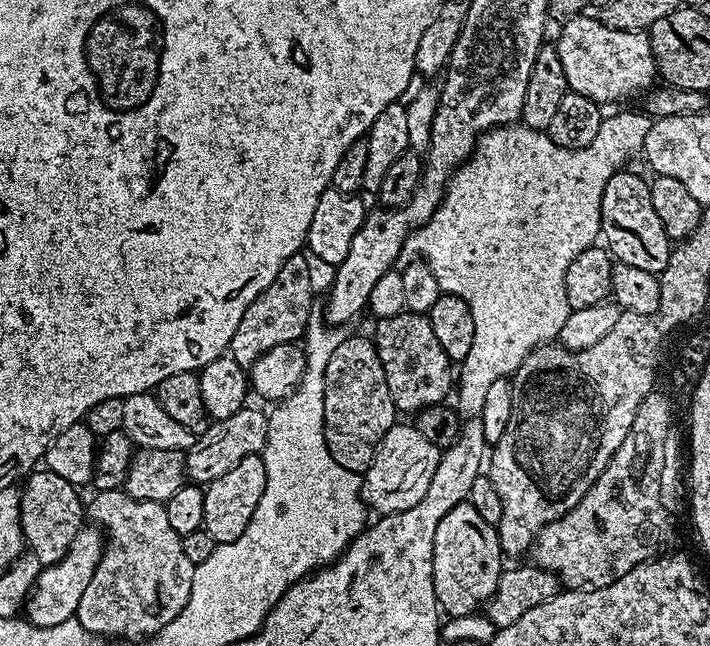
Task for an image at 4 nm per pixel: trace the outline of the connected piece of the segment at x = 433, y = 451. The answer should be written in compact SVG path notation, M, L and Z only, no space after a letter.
M397 422L377 446L370 466L362 474L362 495L365 505L376 514L405 512L410 506L418 506L430 490L430 478L438 470L441 449L434 446L423 434L418 434L415 423Z

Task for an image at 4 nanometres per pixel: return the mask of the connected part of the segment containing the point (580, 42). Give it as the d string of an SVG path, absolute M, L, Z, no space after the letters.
M581 14L563 21L559 25L560 37L554 40L569 89L601 106L624 100L636 91L647 93L658 76L647 31L614 30L595 15L588 15Z

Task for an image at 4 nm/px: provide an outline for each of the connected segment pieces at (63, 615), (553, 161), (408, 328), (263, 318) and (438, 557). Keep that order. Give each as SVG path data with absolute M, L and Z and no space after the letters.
M99 527L80 528L78 534L74 534L74 542L70 542L70 550L66 550L64 557L58 562L41 567L40 576L26 601L28 623L39 628L58 626L58 622L66 622L75 617L78 602L82 602L82 593L86 591L90 578L94 578L94 570L98 570L98 562L104 553L105 539Z
M637 110L637 112L620 112L617 116L605 115L603 122L598 126L598 135L594 138L594 142L590 142L590 146L586 146L582 150L566 150L555 144L548 137L547 131L525 128L519 123L506 124L503 128L491 128L489 132L485 132L477 140L471 156L456 169L455 174L448 181L448 187L444 190L444 200L438 206L438 210L434 210L432 217L422 227L413 228L404 245L400 247L401 261L423 260L425 264L430 266L434 278L438 278L441 293L462 298L462 302L466 302L466 306L470 306L470 314L474 314L474 346L470 350L470 354L466 354L466 358L459 365L458 383L454 388L454 400L456 396L454 407L461 421L480 416L482 406L486 403L486 394L490 390L490 385L511 377L512 373L518 370L518 366L522 366L524 359L535 348L555 341L559 337L562 322L566 322L570 311L566 302L566 286L564 285L566 270L570 266L570 262L574 262L574 258L578 258L578 254L582 254L582 250L593 247L597 243L598 237L601 235L602 190L606 190L606 182L610 182L610 178L615 172L623 169L627 165L624 163L635 152L637 155L643 149L644 134L650 130L652 121L653 117L640 110Z
M405 310L392 318L376 320L374 326L376 353L382 362L386 386L390 386L390 398L397 413L415 414L423 408L445 403L454 388L454 372L448 369L448 355L434 335L434 326L430 326L427 315Z
M304 254L286 258L274 282L270 282L270 286L266 286L266 290L262 290L262 294L258 294L250 306L246 306L246 314L242 314L242 322L238 322L238 330L234 330L230 345L230 354L239 364L250 366L259 356L266 354L266 350L299 341L308 331L308 320L314 315L314 308L312 268L307 259L309 257Z
M466 502L454 506L438 530L434 530L434 554L432 555L432 581L436 603L441 613L452 616L468 616L487 605L500 581L502 571L499 531L485 522Z

